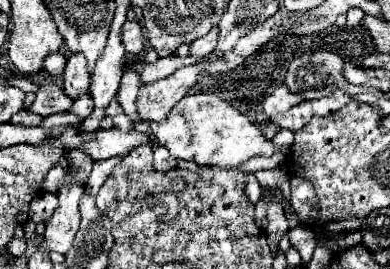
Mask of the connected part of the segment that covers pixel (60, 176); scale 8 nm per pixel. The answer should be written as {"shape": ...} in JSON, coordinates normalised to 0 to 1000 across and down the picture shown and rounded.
{"shape":[[[149,602],[138,610],[118,654],[113,680],[113,710],[144,717],[146,691],[151,691],[156,673],[164,673],[164,662],[167,639],[156,621],[154,606]]]}

